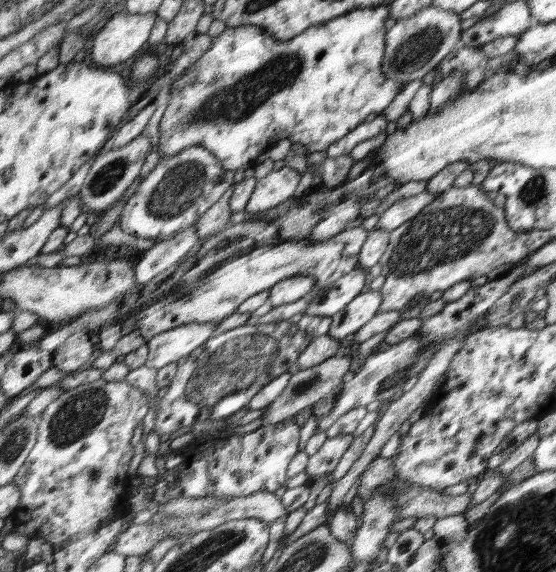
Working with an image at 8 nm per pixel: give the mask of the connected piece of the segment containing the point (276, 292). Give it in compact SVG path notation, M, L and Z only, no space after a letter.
M312 275L283 279L283 282L268 290L268 297L265 303L257 309L257 315L262 317L277 306L297 301L305 294L311 294L314 287Z

